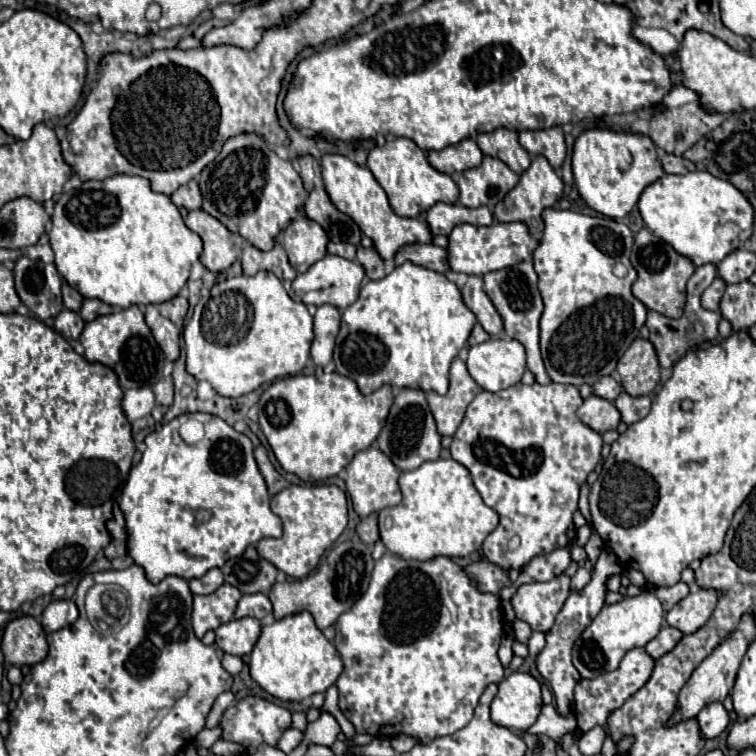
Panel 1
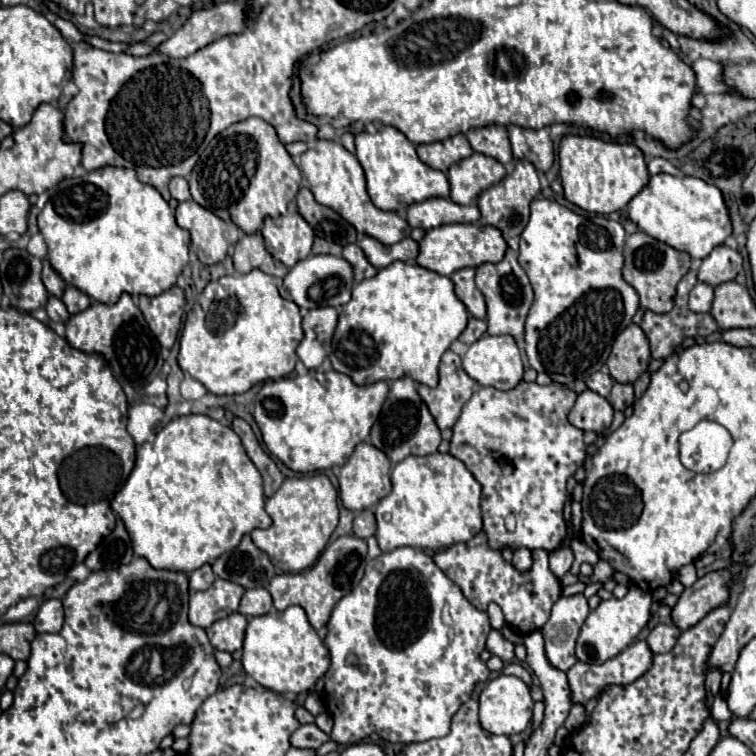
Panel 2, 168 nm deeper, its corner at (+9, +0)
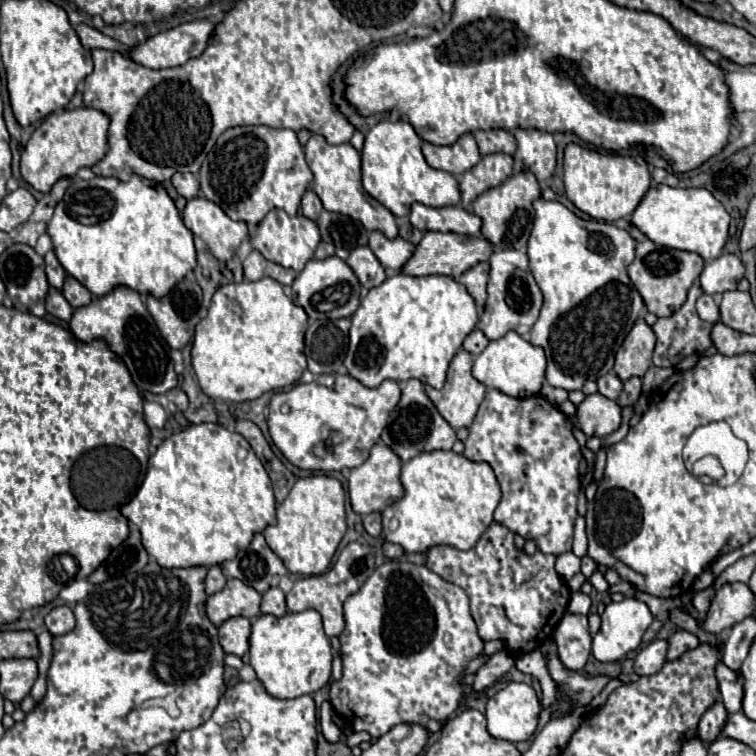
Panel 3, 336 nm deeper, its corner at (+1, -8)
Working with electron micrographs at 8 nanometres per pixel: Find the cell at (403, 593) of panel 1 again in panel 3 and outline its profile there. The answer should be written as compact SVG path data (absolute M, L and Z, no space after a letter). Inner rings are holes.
M398 560L384 562L356 594L346 598L344 618L346 628L340 634L344 668L342 678L330 686L330 702L354 732L364 730L372 738L380 738L396 724L418 722L434 734L442 728L440 722L458 708L458 702L472 692L472 686L460 684L460 674L462 668L482 652L484 642L476 636L468 596L460 586L442 580L426 566Z

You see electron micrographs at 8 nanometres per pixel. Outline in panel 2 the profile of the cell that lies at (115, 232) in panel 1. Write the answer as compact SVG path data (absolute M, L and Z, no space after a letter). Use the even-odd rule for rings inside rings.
M100 168L100 170L92 170L88 174L84 174L82 178L66 178L62 180L52 192L50 192L50 198L46 202L46 206L42 208L42 212L38 214L38 228L40 228L40 234L44 236L46 244L48 244L48 260L52 264L52 268L64 278L64 282L68 286L74 286L78 288L80 292L88 294L92 300L96 302L102 302L102 304L114 304L124 292L128 292L130 296L158 296L160 292L166 292L168 288L172 288L176 284L176 278L178 274L182 272L182 268L188 264L188 244L190 244L190 232L180 228L174 220L174 212L172 208L168 206L168 202L148 184L142 184L136 176L136 172L132 170L126 170L126 168Z

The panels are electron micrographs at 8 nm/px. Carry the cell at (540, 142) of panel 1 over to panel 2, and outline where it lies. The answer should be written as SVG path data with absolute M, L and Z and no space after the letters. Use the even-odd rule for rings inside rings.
M508 126L512 154L516 160L528 160L538 172L548 172L554 162L554 144L550 140L550 127L528 130L520 126Z

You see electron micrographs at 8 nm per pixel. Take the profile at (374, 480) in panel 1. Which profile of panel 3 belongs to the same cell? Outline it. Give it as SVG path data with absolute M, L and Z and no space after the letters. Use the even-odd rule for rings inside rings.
M374 444L370 450L370 458L362 466L350 470L348 496L352 510L360 516L366 516L370 512L382 512L388 504L400 500L404 496L404 486L400 482L400 468L402 460L386 444Z

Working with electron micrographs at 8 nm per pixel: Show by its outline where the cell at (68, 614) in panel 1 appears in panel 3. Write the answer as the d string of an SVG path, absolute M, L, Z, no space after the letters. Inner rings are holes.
M56 606L46 614L46 628L52 636L68 634L74 628L74 614L68 606Z

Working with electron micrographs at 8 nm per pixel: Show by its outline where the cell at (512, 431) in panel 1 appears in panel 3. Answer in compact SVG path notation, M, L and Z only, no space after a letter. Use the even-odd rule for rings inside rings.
M488 390L474 422L470 424L470 436L464 444L464 456L468 456L470 460L488 462L502 488L502 498L494 512L494 520L504 524L512 532L522 534L526 540L536 540L538 548L544 554L560 556L564 552L570 552L574 520L578 516L576 498L580 488L578 468L582 460L582 450L572 434L572 426L566 420L566 414L542 396L512 398L498 390Z

